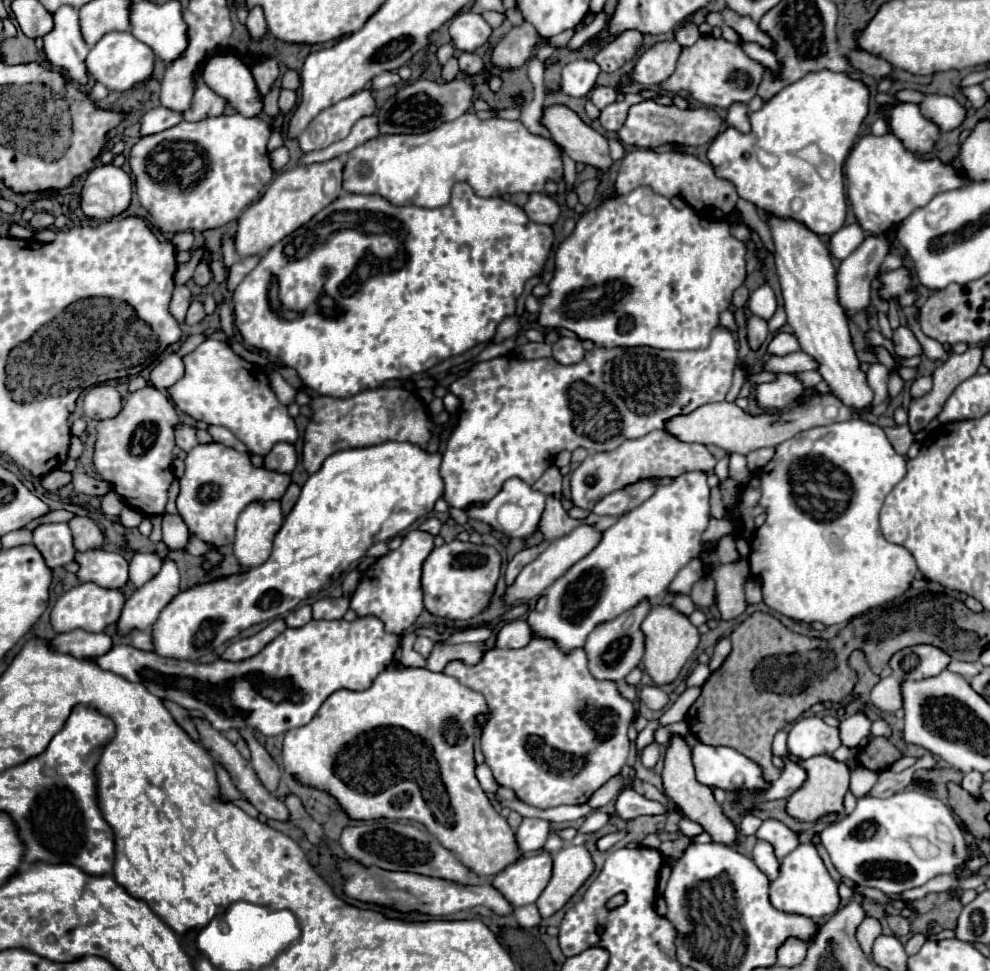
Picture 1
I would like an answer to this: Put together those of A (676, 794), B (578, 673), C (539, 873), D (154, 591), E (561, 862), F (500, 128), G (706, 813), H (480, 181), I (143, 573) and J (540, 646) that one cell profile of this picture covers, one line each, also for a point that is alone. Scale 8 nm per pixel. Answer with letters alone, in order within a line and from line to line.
A G
B J
C
D
E
F H
I

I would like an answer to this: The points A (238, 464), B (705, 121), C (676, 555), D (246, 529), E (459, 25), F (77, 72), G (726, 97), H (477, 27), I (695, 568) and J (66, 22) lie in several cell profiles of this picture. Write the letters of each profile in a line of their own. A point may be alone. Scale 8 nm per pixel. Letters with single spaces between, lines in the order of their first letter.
A
B
C
D
E H
F J
G
I

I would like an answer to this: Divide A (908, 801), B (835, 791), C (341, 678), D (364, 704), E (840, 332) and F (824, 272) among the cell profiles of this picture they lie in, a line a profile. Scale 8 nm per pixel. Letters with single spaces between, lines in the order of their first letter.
A
B
C
D
E F

